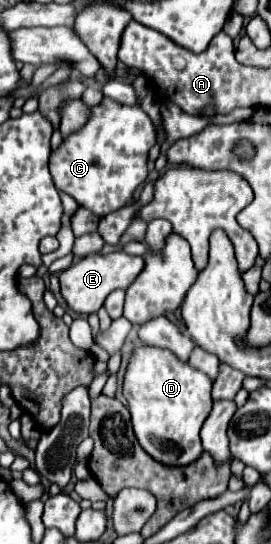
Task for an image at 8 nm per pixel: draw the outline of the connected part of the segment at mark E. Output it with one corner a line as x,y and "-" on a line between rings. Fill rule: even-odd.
114,251
108,255
90,255
82,257
60,273
60,289
72,311
76,311
78,315
88,315
98,311
114,289
128,289
142,269
144,257
134,257
124,251

